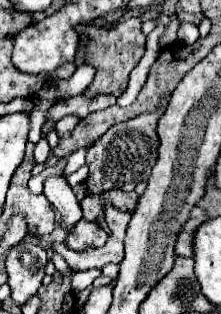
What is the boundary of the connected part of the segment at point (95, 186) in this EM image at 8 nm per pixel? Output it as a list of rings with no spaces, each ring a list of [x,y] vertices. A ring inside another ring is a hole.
[[[144,112],[126,122],[114,124],[104,136],[100,136],[86,154],[88,178],[86,190],[90,194],[102,194],[112,188],[134,190],[140,182],[148,180],[152,164],[156,164],[156,122],[160,112]]]

